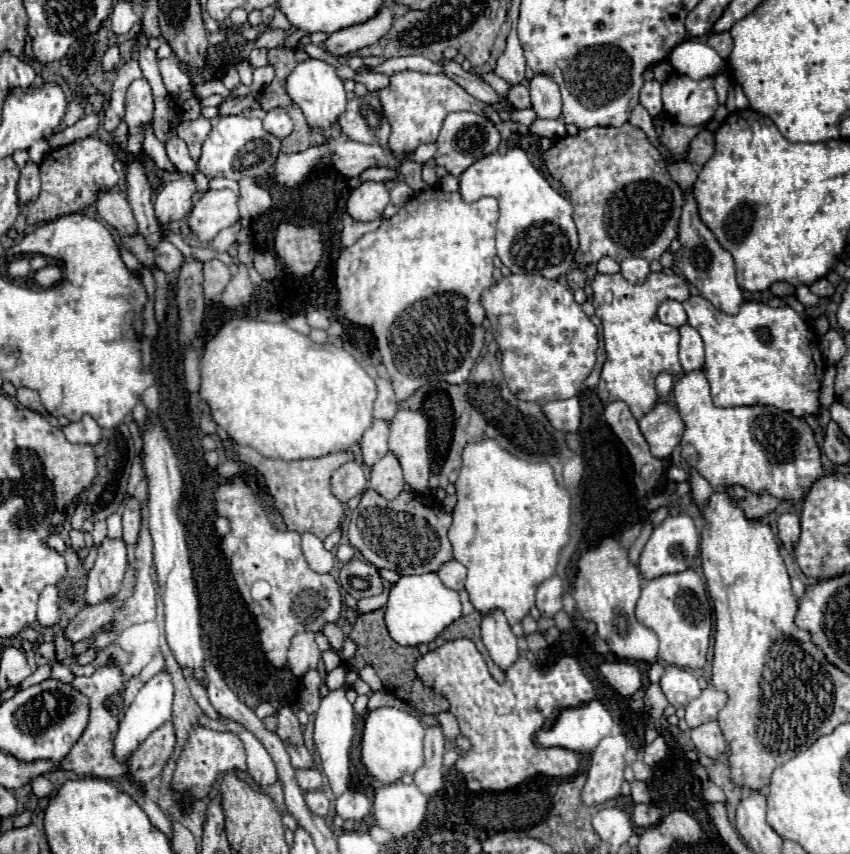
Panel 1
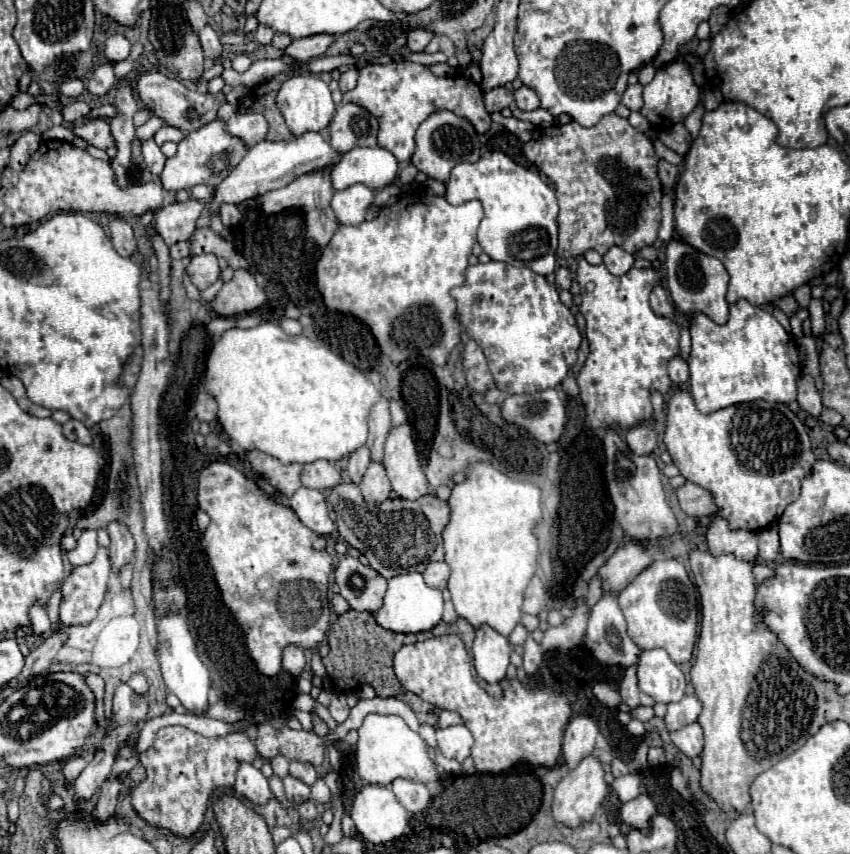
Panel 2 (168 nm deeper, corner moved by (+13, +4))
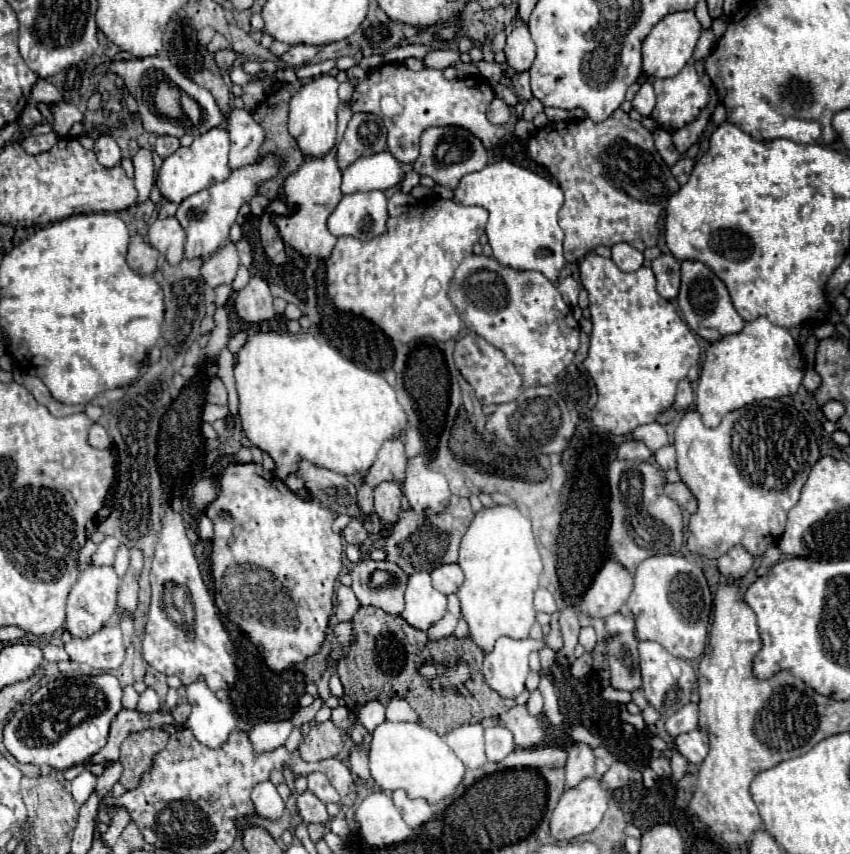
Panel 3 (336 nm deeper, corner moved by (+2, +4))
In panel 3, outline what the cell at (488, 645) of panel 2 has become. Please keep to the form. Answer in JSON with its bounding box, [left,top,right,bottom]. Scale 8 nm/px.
[483,638,537,698]

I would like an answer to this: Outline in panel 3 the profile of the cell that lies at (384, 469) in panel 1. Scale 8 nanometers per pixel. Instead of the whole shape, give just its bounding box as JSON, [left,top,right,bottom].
[375,482,403,522]

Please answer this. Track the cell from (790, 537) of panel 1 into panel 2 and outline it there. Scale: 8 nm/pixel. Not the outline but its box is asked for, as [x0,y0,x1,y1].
[758,524,780,562]

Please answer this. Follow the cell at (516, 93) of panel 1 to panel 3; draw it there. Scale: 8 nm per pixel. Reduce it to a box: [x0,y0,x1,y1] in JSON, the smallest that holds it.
[487,98,509,124]

